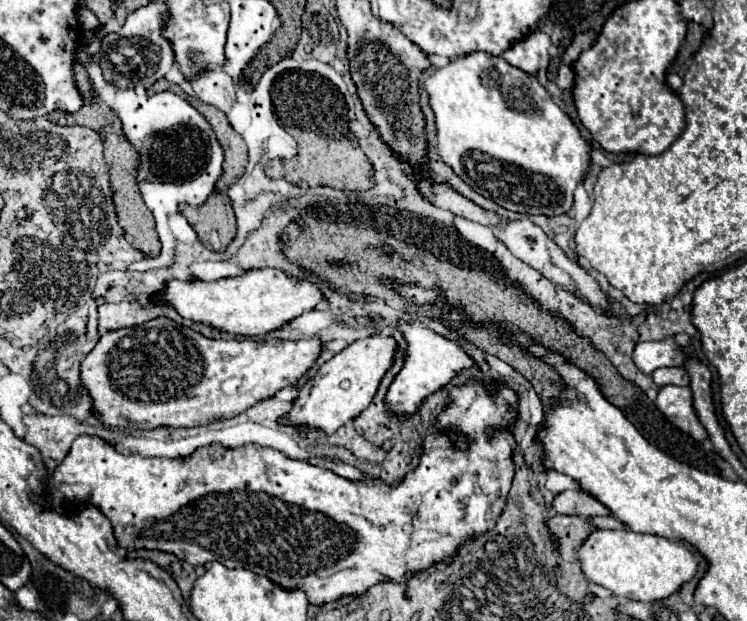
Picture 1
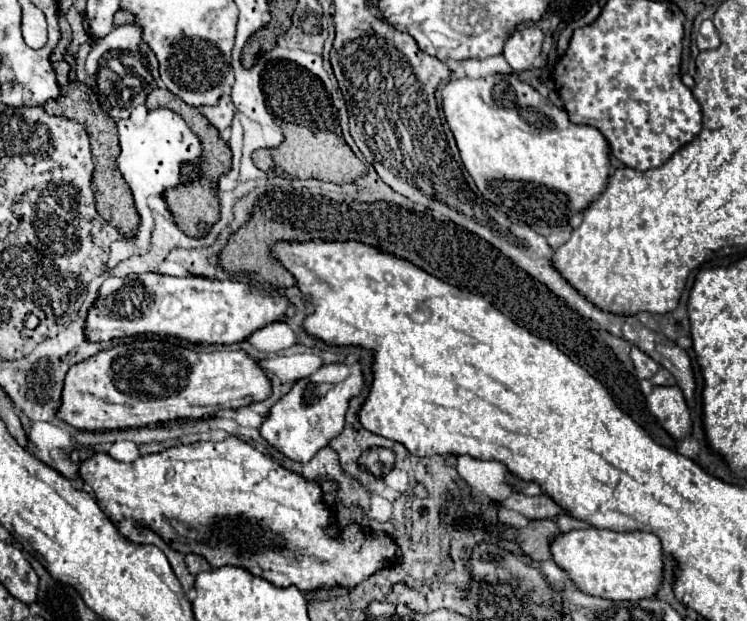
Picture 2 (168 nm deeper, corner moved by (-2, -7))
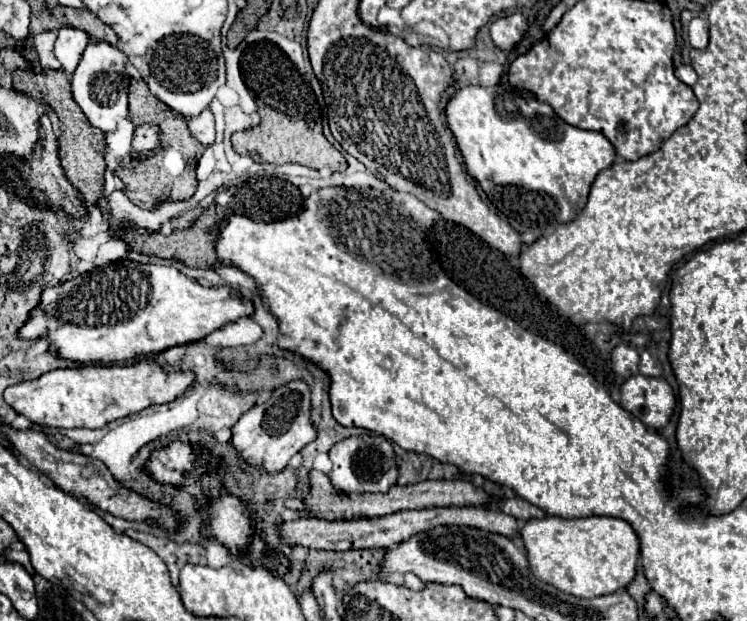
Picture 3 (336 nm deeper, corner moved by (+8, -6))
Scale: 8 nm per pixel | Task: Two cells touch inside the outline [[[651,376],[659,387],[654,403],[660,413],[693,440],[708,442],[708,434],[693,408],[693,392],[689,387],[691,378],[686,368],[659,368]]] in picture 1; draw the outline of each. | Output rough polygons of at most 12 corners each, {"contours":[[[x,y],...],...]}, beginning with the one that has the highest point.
{"contours":[[[684,367],[659,368],[651,376],[658,387],[689,387]],[[659,387],[654,403],[681,432],[700,443],[708,434],[690,387]]]}

